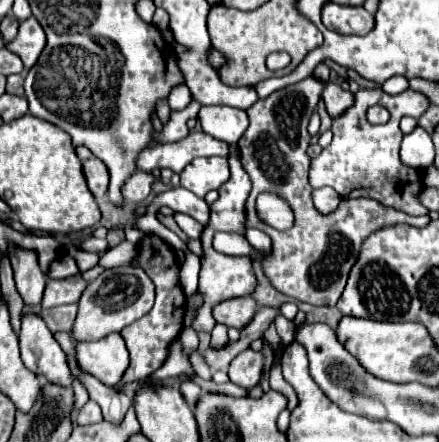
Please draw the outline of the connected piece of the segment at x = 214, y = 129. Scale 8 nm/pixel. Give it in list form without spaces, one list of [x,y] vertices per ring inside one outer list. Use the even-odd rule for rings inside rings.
[[[206,105],[201,107],[198,119],[203,131],[224,143],[236,145],[248,129],[248,115],[242,109],[228,105]]]

